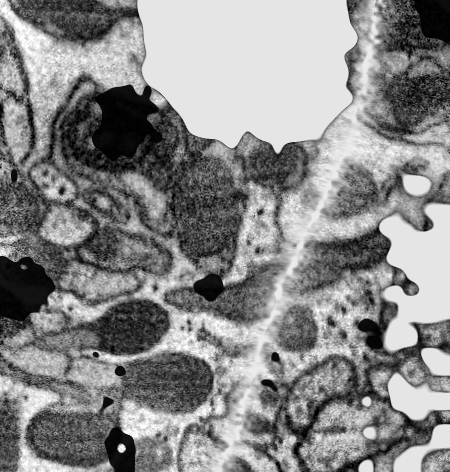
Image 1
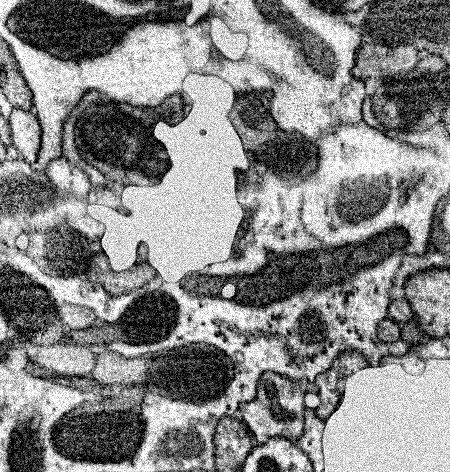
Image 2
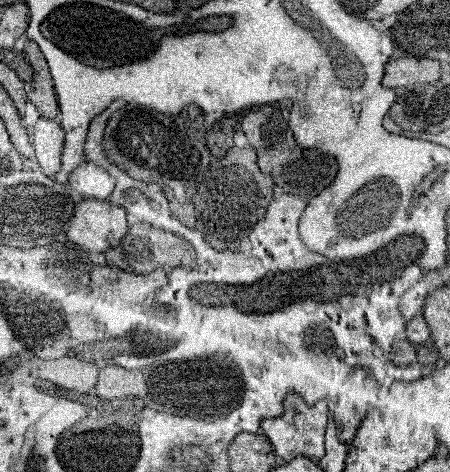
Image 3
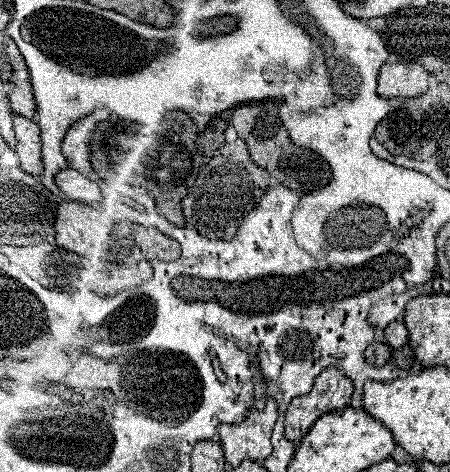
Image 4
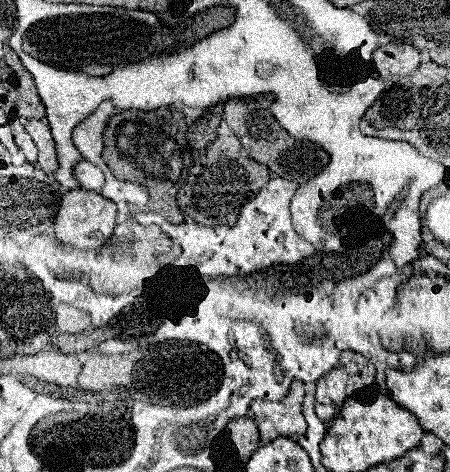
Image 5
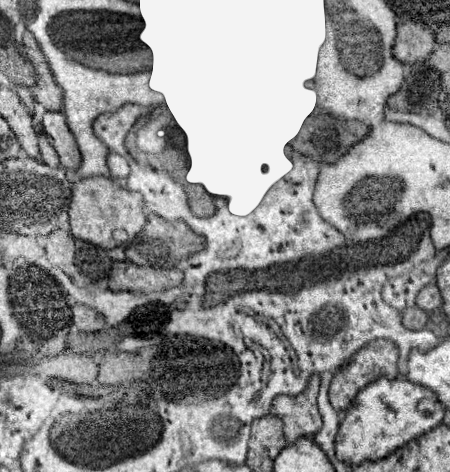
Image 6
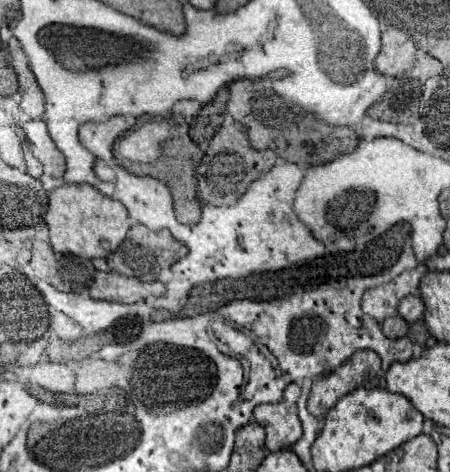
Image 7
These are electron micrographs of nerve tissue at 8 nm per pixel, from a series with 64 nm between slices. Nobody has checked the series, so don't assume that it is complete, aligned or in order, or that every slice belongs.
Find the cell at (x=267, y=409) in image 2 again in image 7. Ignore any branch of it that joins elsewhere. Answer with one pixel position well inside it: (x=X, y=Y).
(x=284, y=428)

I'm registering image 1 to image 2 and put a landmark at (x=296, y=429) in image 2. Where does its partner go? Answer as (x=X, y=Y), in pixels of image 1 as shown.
(x=264, y=438)

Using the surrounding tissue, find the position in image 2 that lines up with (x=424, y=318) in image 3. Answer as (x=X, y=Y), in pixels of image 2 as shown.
(x=406, y=302)

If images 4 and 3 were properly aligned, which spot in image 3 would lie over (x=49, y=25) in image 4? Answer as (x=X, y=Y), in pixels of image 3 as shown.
(x=70, y=28)

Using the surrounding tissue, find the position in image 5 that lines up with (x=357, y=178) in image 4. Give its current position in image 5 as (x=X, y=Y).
(x=348, y=155)

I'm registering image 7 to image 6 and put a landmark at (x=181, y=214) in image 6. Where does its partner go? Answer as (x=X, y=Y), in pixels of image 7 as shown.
(x=162, y=220)

